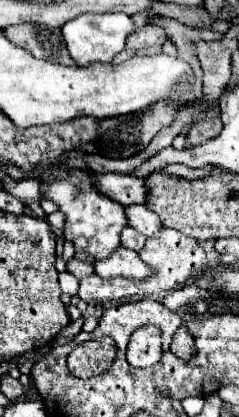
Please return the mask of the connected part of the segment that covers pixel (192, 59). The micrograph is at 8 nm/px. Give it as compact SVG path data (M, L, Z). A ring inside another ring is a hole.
M155 17L155 25L161 25L167 33L167 37L175 43L177 51L179 51L179 57L183 61L187 61L191 67L193 67L193 73L195 73L195 85L193 85L193 97L191 101L201 101L203 99L203 93L201 93L201 67L199 67L199 61L197 61L197 55L195 55L195 43L197 41L211 41L215 39L215 33L209 31L209 29L191 29L187 25L181 25L177 23L175 19L169 19L169 17Z

